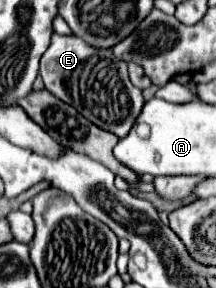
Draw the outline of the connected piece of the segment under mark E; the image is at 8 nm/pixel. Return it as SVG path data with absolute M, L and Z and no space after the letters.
M52 33L50 47L40 59L40 75L54 97L72 105L88 121L118 137L126 137L144 105L142 91L128 79L126 63L114 57L110 49L94 49L74 35Z

